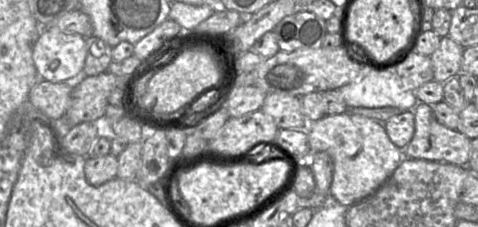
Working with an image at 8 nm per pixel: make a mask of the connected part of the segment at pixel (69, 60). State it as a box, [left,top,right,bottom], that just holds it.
[33,27,87,83]

